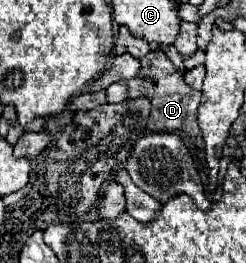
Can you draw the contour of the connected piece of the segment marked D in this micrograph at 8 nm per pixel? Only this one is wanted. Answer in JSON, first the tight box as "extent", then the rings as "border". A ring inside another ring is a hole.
{"extent":[106,50,204,148],"border":[[[162,50],[148,52],[140,60],[140,64],[142,64],[142,70],[138,72],[136,78],[122,80],[122,82],[110,84],[106,88],[108,102],[124,102],[128,98],[146,96],[152,102],[152,110],[150,110],[150,118],[148,118],[148,130],[152,130],[152,132],[182,132],[182,134],[188,134],[186,138],[196,148],[202,148],[204,140],[202,140],[198,124],[196,124],[196,108],[200,104],[200,92],[186,86],[184,78],[174,70],[172,62],[166,58],[166,54]]]}

